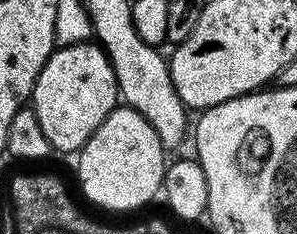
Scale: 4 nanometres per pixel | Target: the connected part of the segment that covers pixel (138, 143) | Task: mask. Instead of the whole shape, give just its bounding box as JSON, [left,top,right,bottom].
[75,108,167,209]

